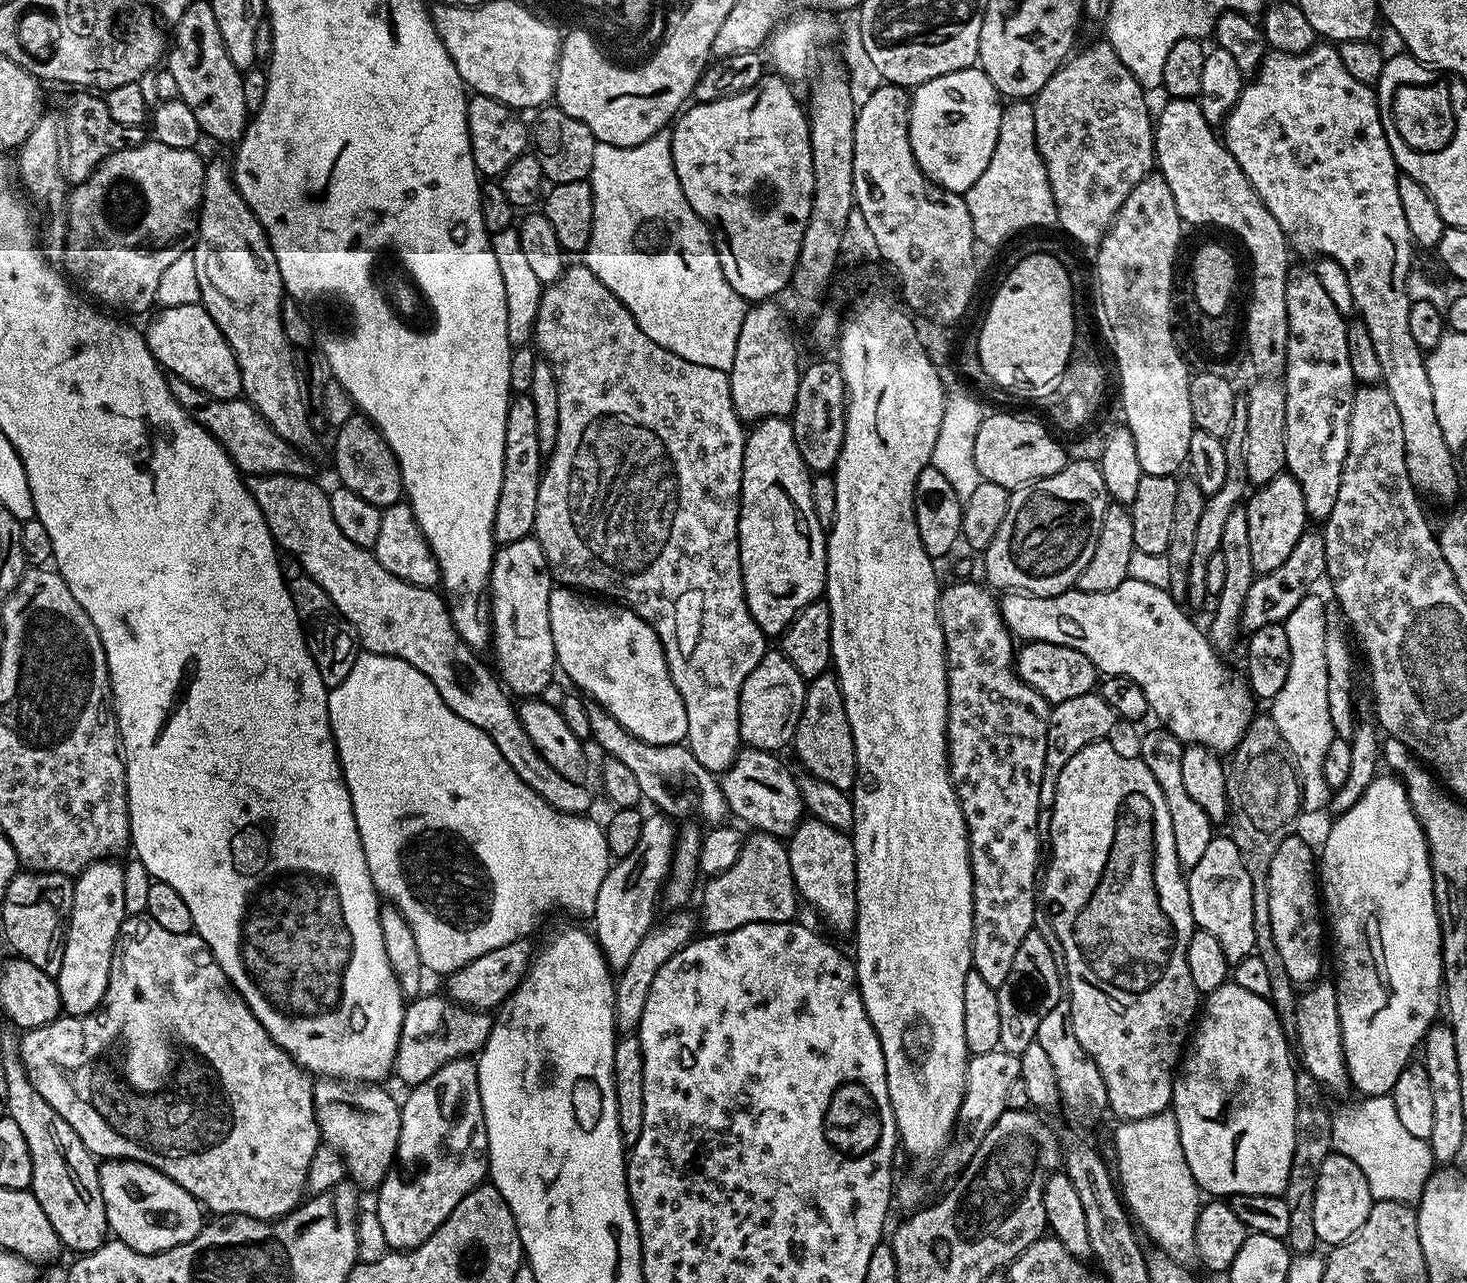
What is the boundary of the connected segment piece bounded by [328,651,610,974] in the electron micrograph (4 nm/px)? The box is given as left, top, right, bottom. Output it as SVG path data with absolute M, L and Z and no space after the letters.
M361 651L354 662L354 670L337 688L328 693L328 717L332 727L332 737L336 743L336 753L340 756L340 769L350 794L350 802L354 810L354 822L358 834L362 838L362 850L366 854L366 866L370 870L370 878L374 882L377 893L387 903L394 904L396 909L406 918L410 930L414 932L414 942L418 942L418 954L422 954L422 962L429 973L457 972L462 966L474 962L474 958L482 958L482 954L490 954L490 950L498 950L498 946L506 946L515 940L531 937L536 923L551 908L565 908L568 912L584 912L591 914L598 902L598 889L602 887L602 878L606 878L610 867L605 829L587 815L575 816L562 810L554 810L550 802L538 798L514 770L510 770L510 762L498 754L498 746L490 742L490 738L478 726L470 726L466 718L458 718L446 702L442 702L442 694L434 690L434 682L426 678L414 666L402 662L393 656L379 656L373 652Z

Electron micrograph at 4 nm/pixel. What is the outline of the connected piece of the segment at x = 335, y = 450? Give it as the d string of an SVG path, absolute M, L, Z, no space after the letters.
M353 414L342 427L335 429L336 445L332 448L332 460L336 463L336 476L343 487L354 490L366 502L374 502L381 510L391 504L401 503L404 496L404 483L398 462L390 446L382 438L367 416Z

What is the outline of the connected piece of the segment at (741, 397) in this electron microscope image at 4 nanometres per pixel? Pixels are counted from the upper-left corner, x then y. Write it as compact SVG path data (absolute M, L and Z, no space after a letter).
M772 298L753 303L744 313L742 330L738 330L738 346L734 350L734 366L728 373L728 381L734 410L744 422L755 422L775 416L791 417L792 407L798 394L802 368L801 365L796 365L796 344L792 341L788 320L776 303L777 301Z

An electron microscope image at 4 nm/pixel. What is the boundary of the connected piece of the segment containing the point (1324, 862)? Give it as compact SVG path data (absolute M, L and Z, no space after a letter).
M1377 775L1370 782L1366 794L1350 806L1350 810L1339 813L1335 817L1332 829L1324 840L1324 849L1318 852L1318 884L1322 889L1322 900L1326 905L1326 916L1330 921L1330 936L1336 939L1336 976L1334 983L1338 994L1338 1018L1342 1026L1342 1046L1344 1057L1348 1067L1348 1079L1353 1089L1361 1092L1361 1097L1389 1095L1398 1082L1398 1074L1413 1059L1412 1051L1421 1047L1428 1029L1437 1021L1436 1011L1442 1008L1442 985L1444 983L1444 967L1442 966L1442 930L1440 918L1436 909L1434 898L1434 882L1432 881L1432 863L1428 857L1428 839L1424 836L1422 826L1412 809L1412 803L1408 801L1408 795L1403 784L1395 775Z

